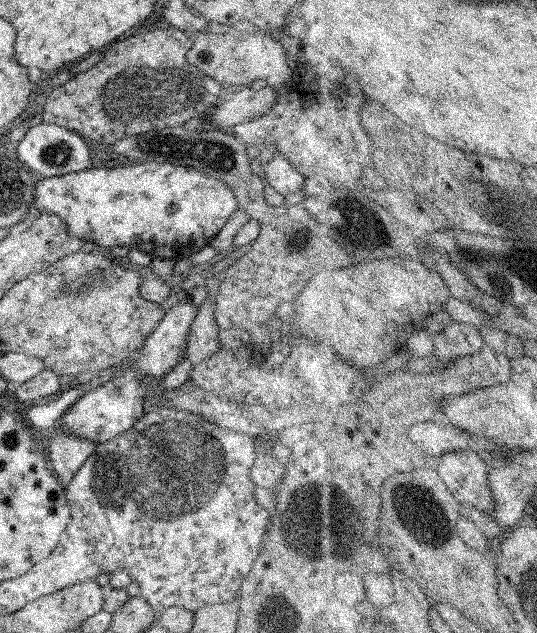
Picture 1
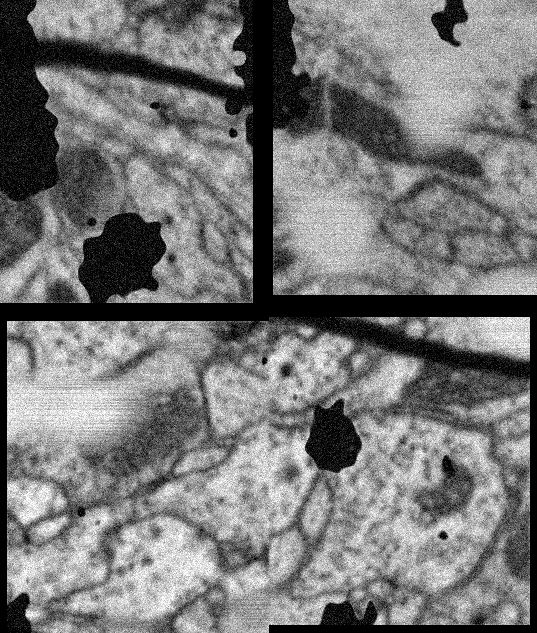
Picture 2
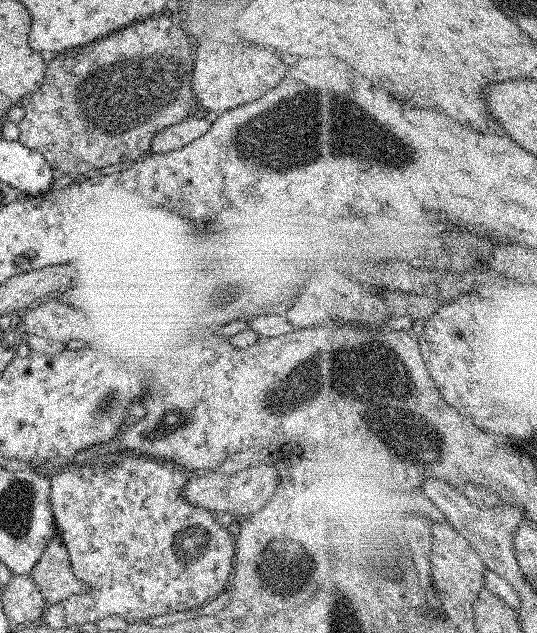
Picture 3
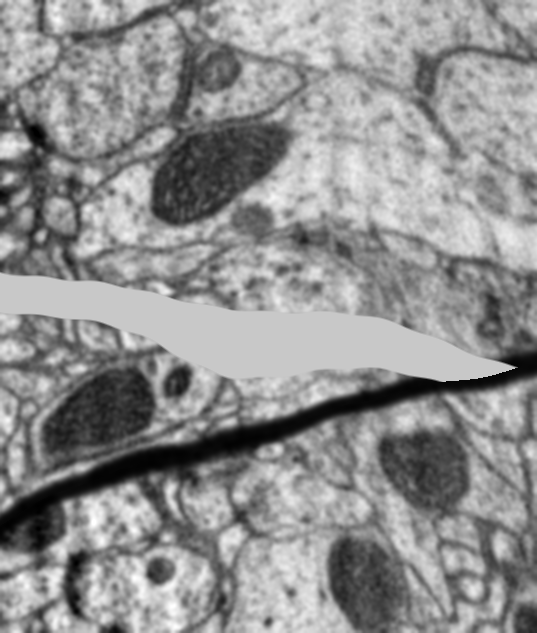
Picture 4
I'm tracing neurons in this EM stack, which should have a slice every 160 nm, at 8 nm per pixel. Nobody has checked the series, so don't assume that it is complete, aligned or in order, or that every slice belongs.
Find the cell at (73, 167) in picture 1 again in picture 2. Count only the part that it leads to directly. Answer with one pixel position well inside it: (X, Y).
(26, 500)

